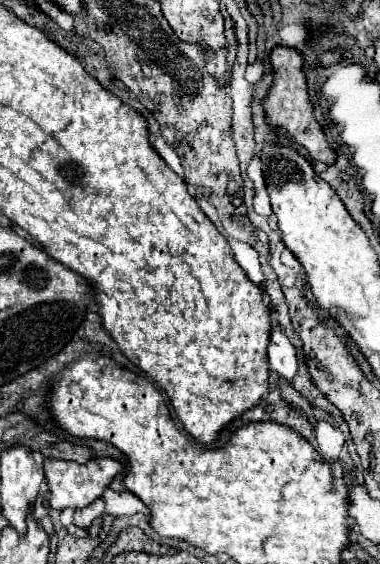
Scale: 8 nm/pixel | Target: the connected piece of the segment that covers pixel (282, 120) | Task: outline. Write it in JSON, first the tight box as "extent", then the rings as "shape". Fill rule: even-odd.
{"extent":[262,46,336,164],"shape":[[[274,46],[270,52],[270,66],[274,70],[272,86],[268,88],[266,96],[262,98],[262,108],[266,114],[266,122],[274,128],[286,130],[290,140],[296,146],[306,148],[306,152],[324,164],[334,164],[336,154],[332,152],[330,144],[326,142],[326,136],[318,124],[318,120],[312,114],[312,104],[306,90],[306,78],[302,74],[302,56],[300,52],[288,48],[288,46]]]}

